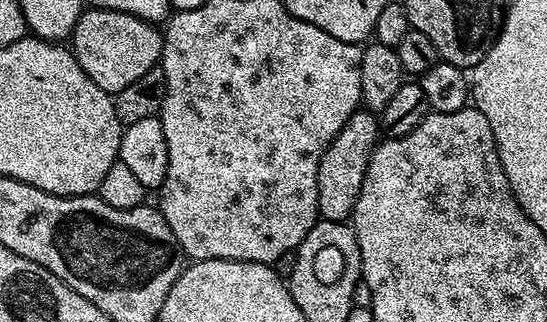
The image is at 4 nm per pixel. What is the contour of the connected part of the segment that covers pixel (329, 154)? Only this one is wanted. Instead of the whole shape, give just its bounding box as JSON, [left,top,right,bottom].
[317,110,378,224]

